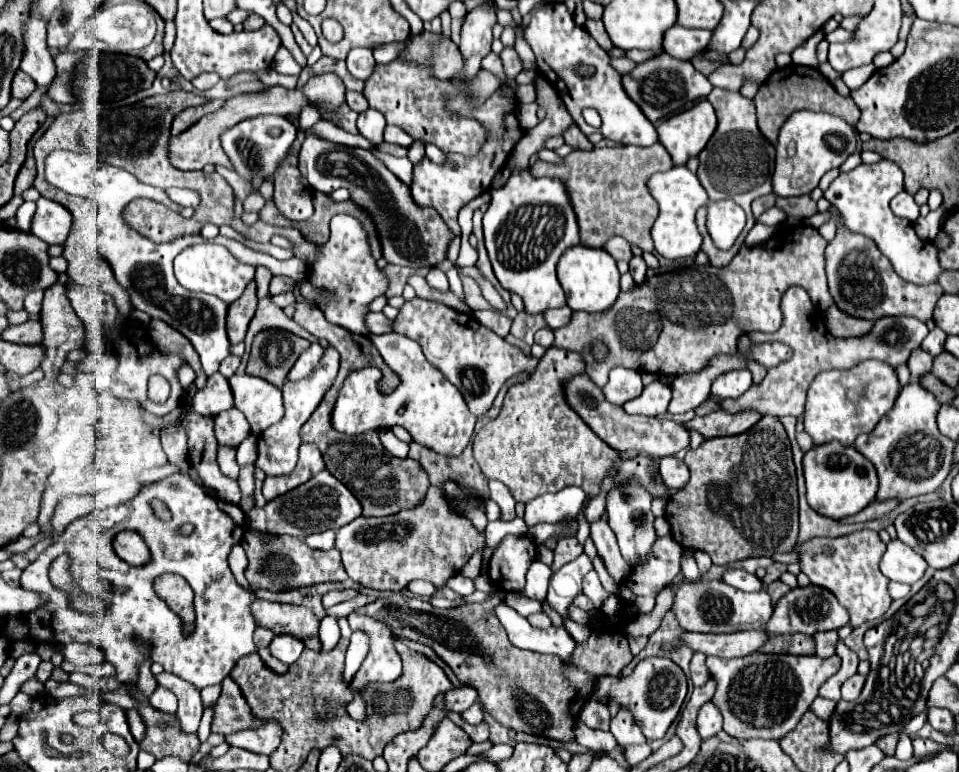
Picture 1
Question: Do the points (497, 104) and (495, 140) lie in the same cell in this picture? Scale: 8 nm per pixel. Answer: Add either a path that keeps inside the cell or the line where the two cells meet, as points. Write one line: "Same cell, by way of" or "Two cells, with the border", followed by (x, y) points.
Same cell, by way of (497, 122)

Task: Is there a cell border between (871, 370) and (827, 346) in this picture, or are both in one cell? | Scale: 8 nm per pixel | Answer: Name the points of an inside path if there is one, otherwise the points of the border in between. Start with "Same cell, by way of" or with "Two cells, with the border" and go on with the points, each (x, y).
Two cells, with the border (812, 383), (824, 371), (832, 369), (848, 370), (854, 367), (854, 365), (860, 364), (860, 361), (878, 360), (895, 368)

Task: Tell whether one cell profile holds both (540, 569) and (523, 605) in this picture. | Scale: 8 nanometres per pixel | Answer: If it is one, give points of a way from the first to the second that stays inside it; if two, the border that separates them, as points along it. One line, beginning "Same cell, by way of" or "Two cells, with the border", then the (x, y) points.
Two cells, with the border (520, 593), (521, 596), (529, 597), (530, 599), (537, 599), (541, 602)

